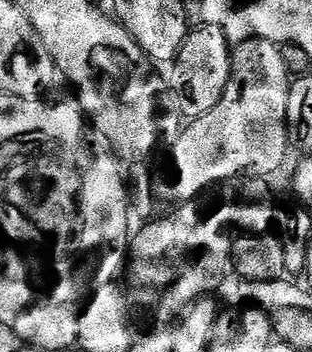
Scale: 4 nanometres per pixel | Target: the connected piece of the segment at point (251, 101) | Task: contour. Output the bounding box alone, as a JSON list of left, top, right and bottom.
[168,37,291,203]

